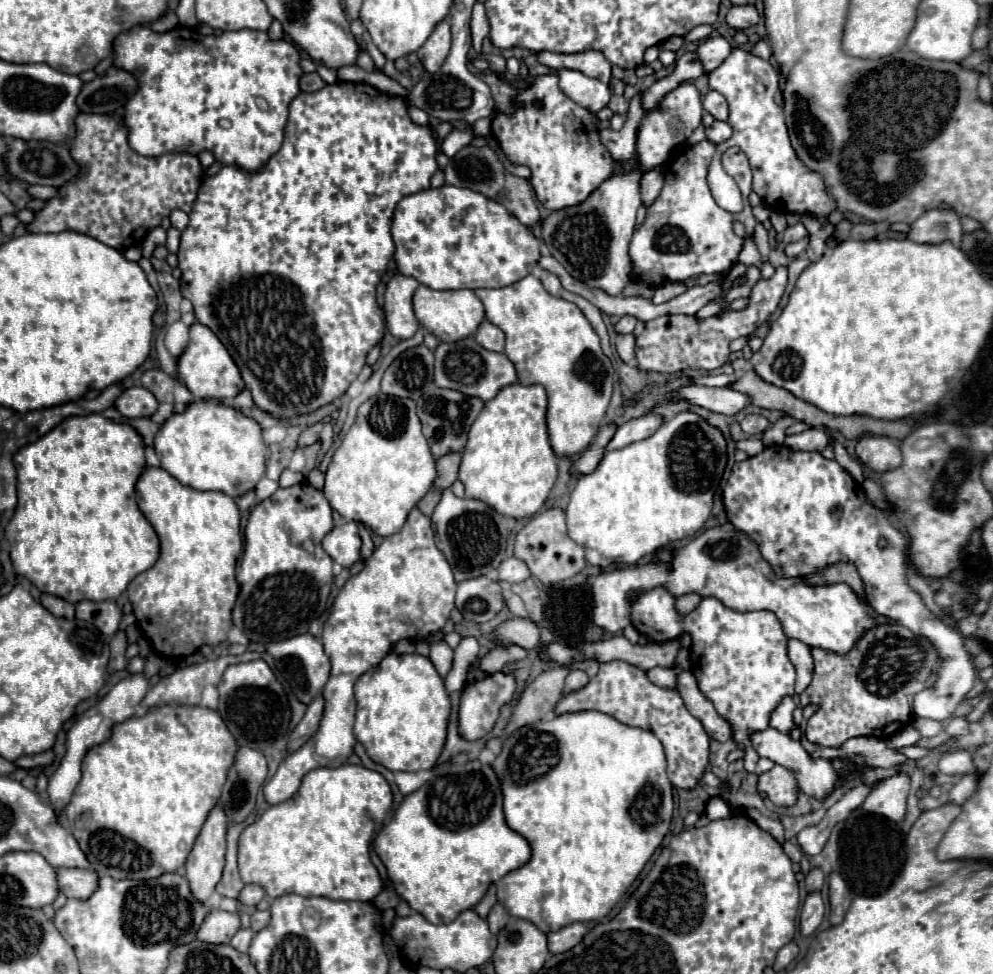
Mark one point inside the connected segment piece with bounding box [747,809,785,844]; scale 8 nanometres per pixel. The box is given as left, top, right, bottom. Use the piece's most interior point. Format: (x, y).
(776, 829)

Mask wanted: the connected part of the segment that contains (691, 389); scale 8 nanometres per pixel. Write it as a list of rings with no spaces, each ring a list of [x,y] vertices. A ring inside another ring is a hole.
[[[697,385],[679,387],[673,393],[673,399],[685,399],[691,405],[705,407],[721,415],[735,415],[749,403],[747,395],[733,391],[729,387],[697,387]]]

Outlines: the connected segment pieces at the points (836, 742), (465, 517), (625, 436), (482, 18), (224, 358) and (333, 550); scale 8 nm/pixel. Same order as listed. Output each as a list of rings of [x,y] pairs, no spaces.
[[[887,623],[871,629],[857,647],[847,655],[835,655],[825,649],[811,649],[815,659],[815,673],[811,685],[801,693],[801,707],[817,705],[817,713],[808,720],[804,735],[821,747],[839,747],[854,737],[889,739],[895,731],[911,723],[913,697],[925,689],[925,679],[939,667],[939,655],[929,639],[911,633],[899,623]]]
[[[447,489],[443,491],[443,497],[431,515],[431,523],[435,525],[435,543],[451,565],[457,583],[479,575],[493,577],[497,573],[505,559],[507,527],[505,517],[499,515],[493,507],[477,499],[459,499],[451,489]]]
[[[651,413],[651,415],[643,415],[639,419],[631,419],[627,423],[623,423],[615,437],[611,439],[611,443],[607,445],[607,449],[621,449],[629,443],[635,443],[635,441],[641,441],[641,439],[647,439],[651,437],[659,427],[663,425],[663,417],[657,415],[657,413]]]
[[[479,1],[473,5],[473,15],[471,15],[470,27],[472,35],[471,45],[478,54],[481,54],[483,39],[489,35],[489,23],[487,23],[485,7],[483,7],[483,3],[479,3]]]
[[[193,323],[191,325],[191,343],[185,349],[185,353],[179,357],[179,377],[185,381],[187,389],[193,393],[197,399],[233,399],[245,389],[245,383],[239,375],[239,367],[235,367],[235,361],[231,359],[229,351],[219,343],[217,335],[201,325]]]
[[[355,521],[335,527],[323,539],[323,549],[341,567],[351,567],[361,559],[361,537]]]

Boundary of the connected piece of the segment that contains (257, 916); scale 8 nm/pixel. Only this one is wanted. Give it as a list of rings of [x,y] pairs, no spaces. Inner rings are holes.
[[[255,911],[253,915],[251,915],[251,929],[257,933],[257,931],[261,931],[267,923],[269,923],[269,919],[271,919],[271,913],[269,911]]]

